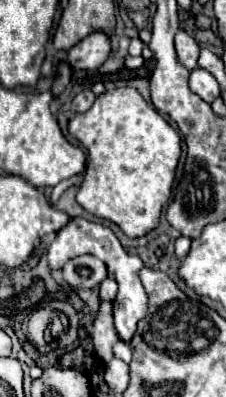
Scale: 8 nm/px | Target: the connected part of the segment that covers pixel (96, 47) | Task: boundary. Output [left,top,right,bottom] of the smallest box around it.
[68,33,110,69]

